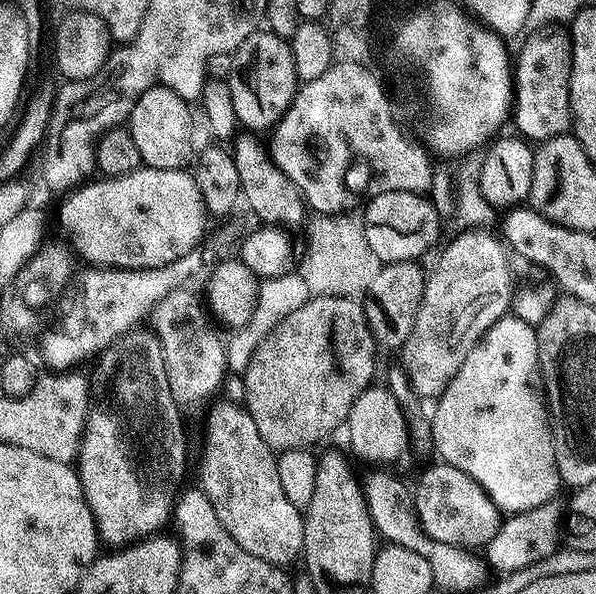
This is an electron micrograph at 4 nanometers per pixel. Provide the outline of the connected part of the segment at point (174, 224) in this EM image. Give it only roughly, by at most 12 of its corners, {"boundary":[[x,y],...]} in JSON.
{"boundary":[[148,166],[69,193],[87,263],[167,266],[207,233],[193,177]]}

